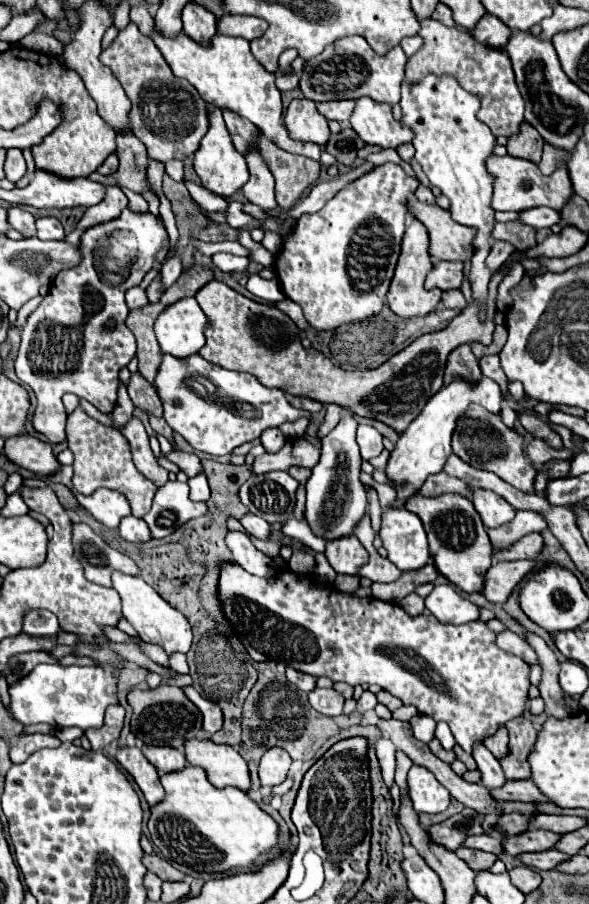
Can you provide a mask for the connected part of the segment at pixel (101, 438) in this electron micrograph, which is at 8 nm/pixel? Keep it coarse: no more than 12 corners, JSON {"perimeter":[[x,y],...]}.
{"perimeter":[[82,408],[68,416],[72,486],[110,488],[134,516],[158,486],[134,468],[128,440]]}

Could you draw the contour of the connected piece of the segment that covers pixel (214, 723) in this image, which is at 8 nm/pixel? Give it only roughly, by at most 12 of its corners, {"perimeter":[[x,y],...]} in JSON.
{"perimeter":[[192,686],[182,690],[204,716],[204,730],[222,728],[218,704],[202,698]]}

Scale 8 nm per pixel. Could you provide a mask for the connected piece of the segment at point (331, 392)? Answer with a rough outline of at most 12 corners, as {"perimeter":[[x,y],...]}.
{"perimeter":[[212,280],[202,358],[268,388],[348,406],[402,434],[442,388],[448,354],[492,342],[470,302],[374,370],[302,346],[276,306]]}

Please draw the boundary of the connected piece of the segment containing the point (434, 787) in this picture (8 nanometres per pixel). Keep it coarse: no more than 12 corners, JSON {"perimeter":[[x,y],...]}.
{"perimeter":[[422,766],[408,772],[418,814],[444,812],[450,792]]}

